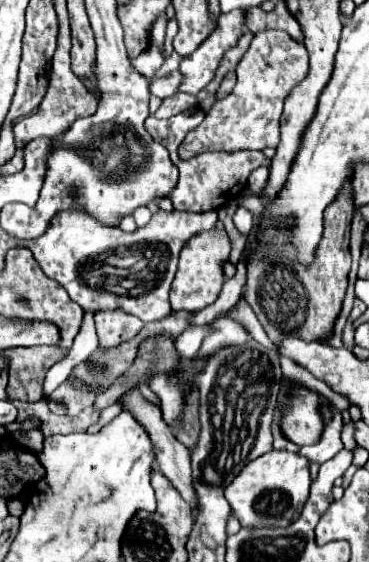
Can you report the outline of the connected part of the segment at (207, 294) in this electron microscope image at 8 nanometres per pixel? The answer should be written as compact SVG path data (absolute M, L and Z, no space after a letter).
M211 229L195 235L179 257L179 269L171 287L171 309L173 311L199 311L211 305L223 285L223 263L229 259L231 243L225 231Z

